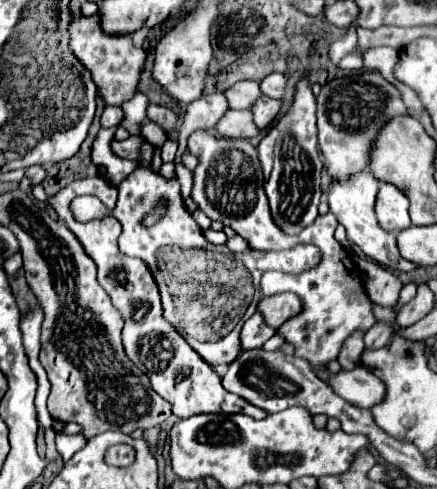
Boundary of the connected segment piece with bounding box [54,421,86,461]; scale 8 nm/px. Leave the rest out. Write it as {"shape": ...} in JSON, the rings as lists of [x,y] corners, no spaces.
{"shape":[[[54,421],[54,431],[56,431],[56,449],[62,455],[64,461],[68,461],[76,451],[80,451],[86,445],[86,437],[84,435],[66,435],[62,431],[64,427],[58,425],[58,421]]]}

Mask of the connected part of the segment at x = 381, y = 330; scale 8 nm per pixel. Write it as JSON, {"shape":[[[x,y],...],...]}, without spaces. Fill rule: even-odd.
{"shape":[[[378,321],[378,325],[364,335],[364,343],[366,343],[368,349],[382,349],[382,347],[386,347],[390,343],[390,339],[392,339],[390,335],[392,335],[390,327]]]}

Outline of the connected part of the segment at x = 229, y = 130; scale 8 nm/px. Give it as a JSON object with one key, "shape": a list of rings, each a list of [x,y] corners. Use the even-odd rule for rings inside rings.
{"shape":[[[226,111],[216,125],[216,131],[222,137],[236,137],[236,139],[250,139],[258,133],[258,127],[252,123],[252,113],[246,111]]]}

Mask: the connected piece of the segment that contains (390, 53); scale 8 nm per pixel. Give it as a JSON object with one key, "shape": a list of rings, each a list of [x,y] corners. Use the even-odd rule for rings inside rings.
{"shape":[[[374,47],[372,51],[366,51],[364,69],[366,71],[378,71],[384,79],[394,79],[392,67],[398,61],[398,49],[392,47]]]}

